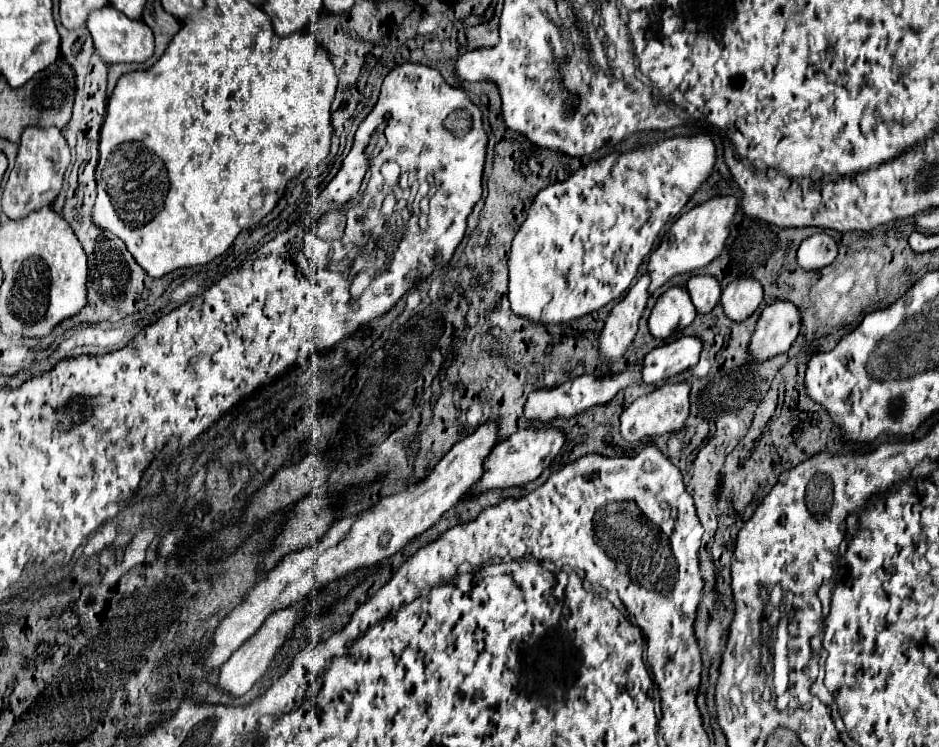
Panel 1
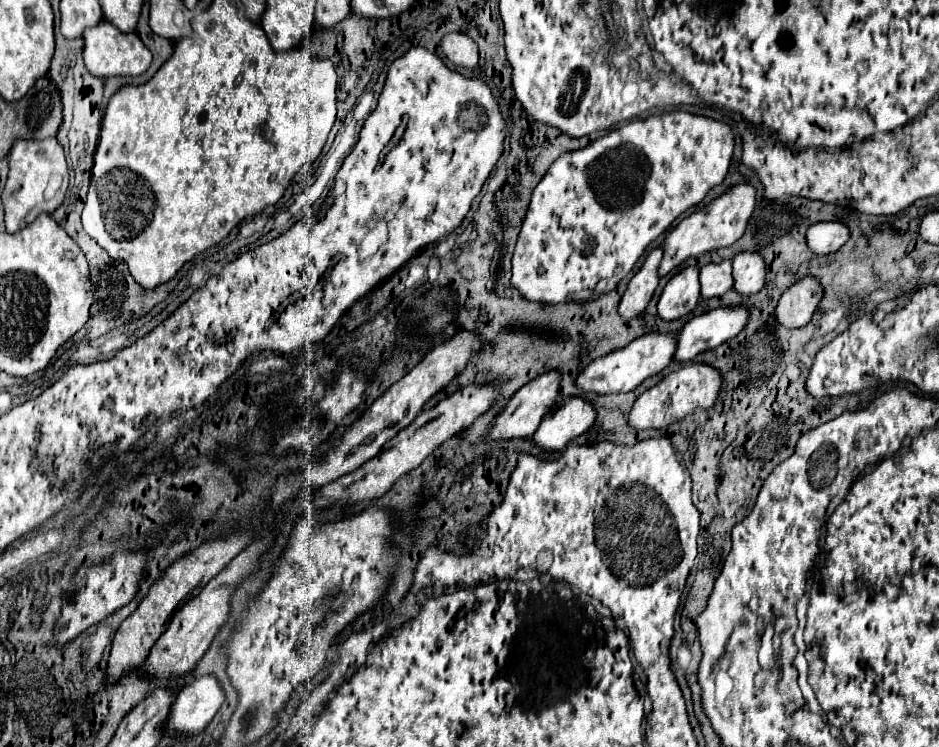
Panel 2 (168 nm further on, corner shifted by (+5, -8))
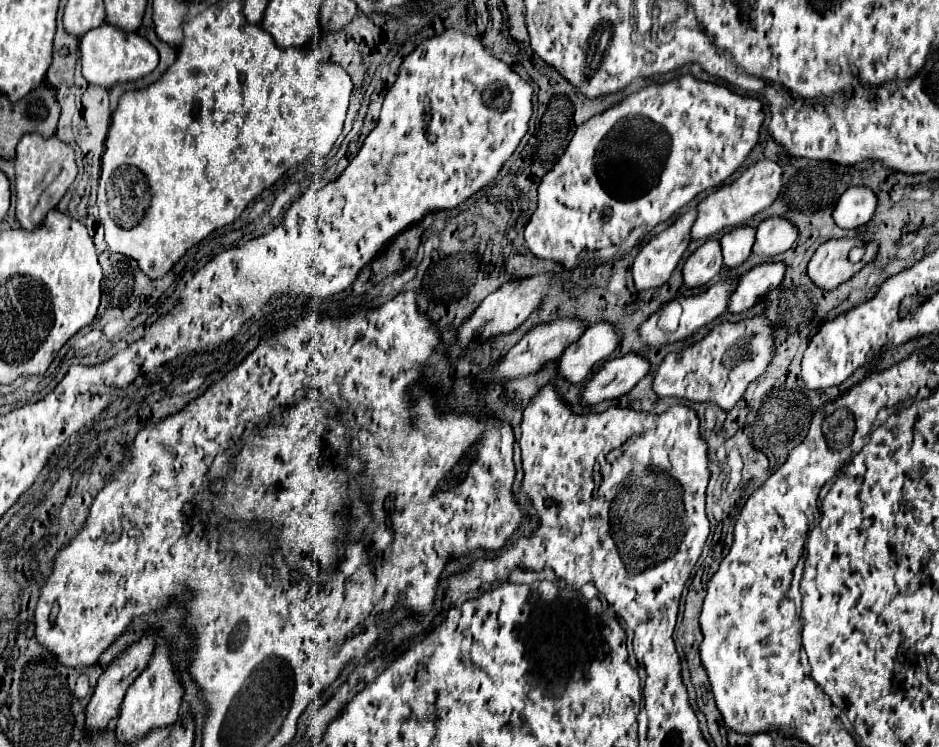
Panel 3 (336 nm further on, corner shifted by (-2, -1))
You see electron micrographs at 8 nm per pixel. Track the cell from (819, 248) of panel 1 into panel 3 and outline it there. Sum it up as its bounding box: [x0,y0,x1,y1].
[832,188,876,230]

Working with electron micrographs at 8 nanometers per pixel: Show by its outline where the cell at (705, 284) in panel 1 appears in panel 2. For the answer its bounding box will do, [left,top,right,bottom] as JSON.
[701,261,733,297]

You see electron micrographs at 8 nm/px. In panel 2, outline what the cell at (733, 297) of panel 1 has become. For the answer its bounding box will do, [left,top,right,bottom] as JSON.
[733,251,767,295]

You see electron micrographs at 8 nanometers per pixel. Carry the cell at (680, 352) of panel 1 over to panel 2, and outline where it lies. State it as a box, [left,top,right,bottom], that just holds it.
[675,305,749,361]

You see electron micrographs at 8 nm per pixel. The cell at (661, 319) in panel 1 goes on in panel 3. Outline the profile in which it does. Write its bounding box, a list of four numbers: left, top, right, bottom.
[682,240,722,290]

